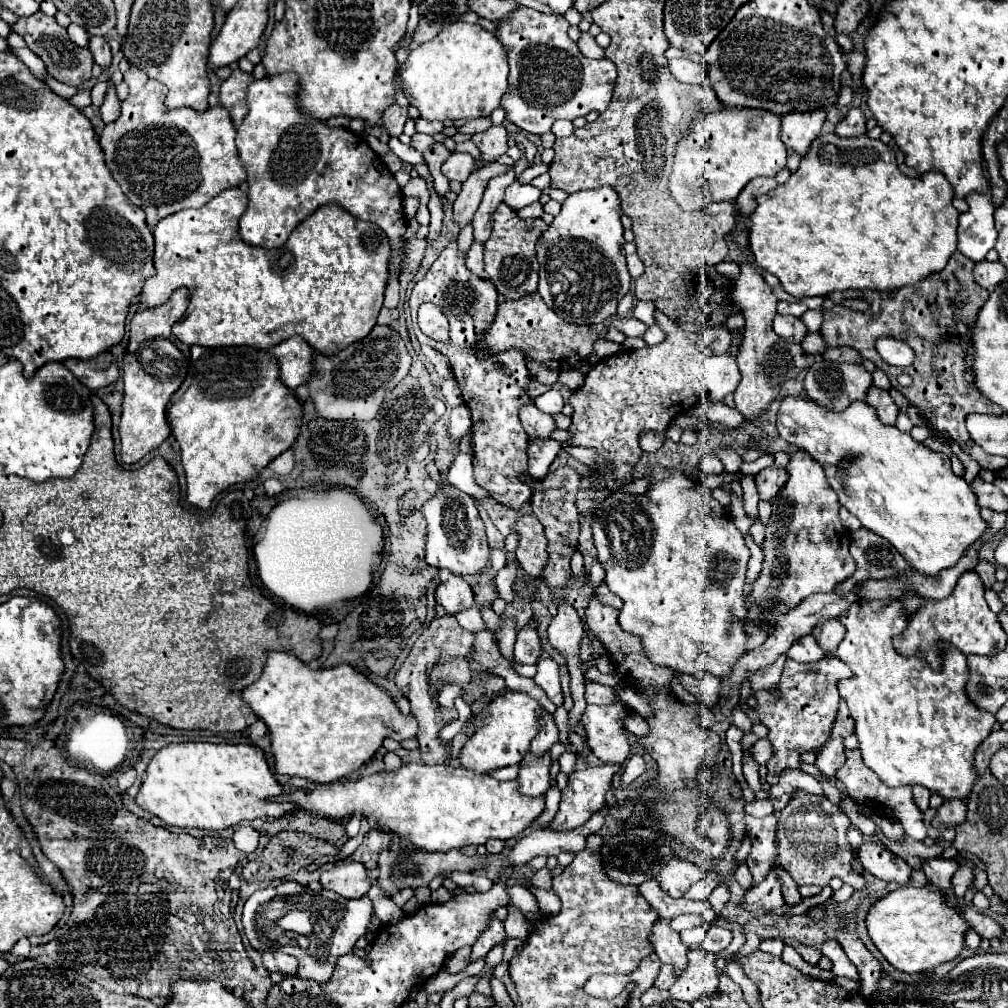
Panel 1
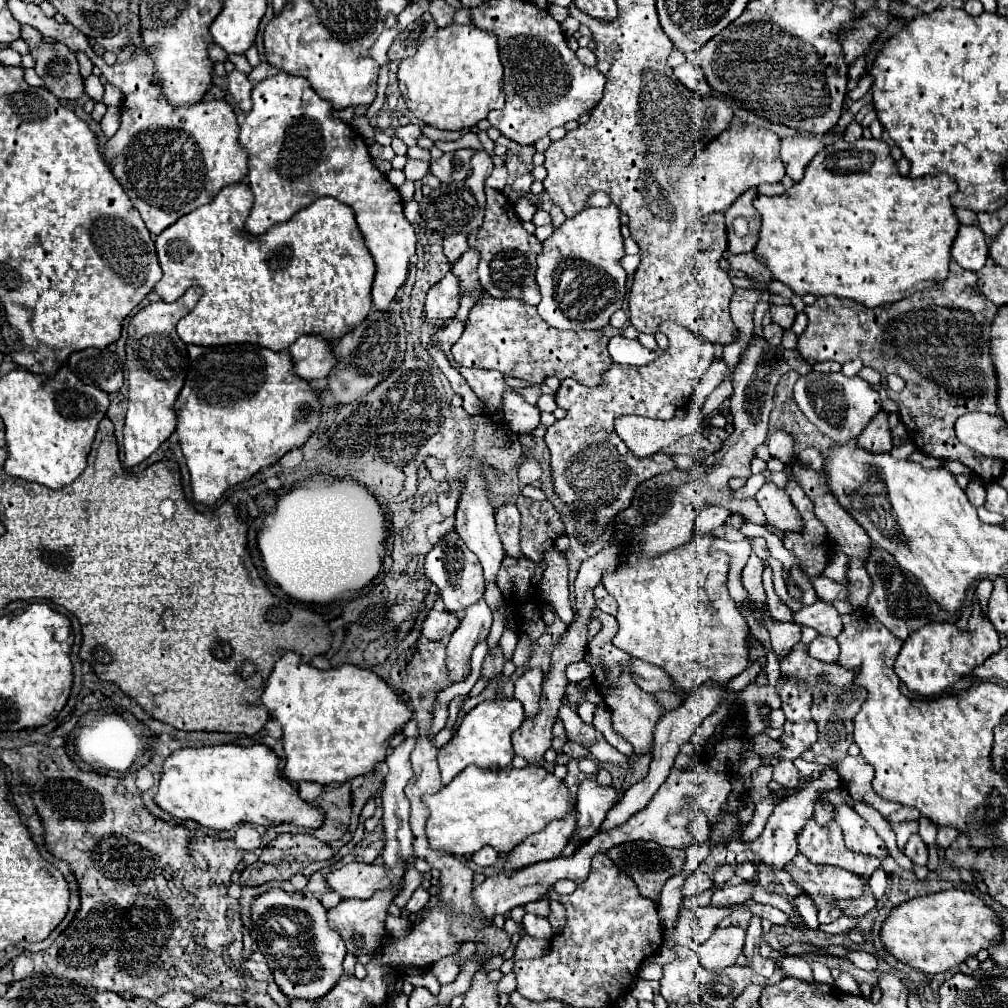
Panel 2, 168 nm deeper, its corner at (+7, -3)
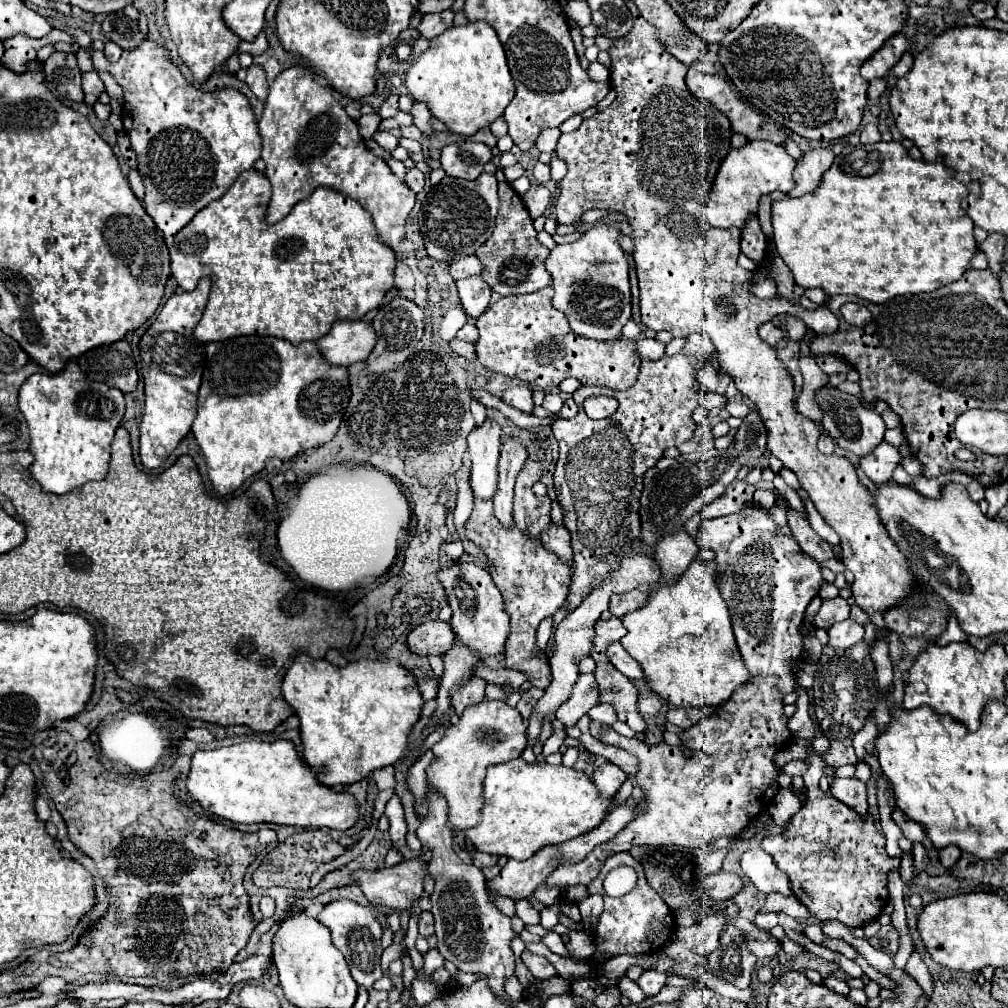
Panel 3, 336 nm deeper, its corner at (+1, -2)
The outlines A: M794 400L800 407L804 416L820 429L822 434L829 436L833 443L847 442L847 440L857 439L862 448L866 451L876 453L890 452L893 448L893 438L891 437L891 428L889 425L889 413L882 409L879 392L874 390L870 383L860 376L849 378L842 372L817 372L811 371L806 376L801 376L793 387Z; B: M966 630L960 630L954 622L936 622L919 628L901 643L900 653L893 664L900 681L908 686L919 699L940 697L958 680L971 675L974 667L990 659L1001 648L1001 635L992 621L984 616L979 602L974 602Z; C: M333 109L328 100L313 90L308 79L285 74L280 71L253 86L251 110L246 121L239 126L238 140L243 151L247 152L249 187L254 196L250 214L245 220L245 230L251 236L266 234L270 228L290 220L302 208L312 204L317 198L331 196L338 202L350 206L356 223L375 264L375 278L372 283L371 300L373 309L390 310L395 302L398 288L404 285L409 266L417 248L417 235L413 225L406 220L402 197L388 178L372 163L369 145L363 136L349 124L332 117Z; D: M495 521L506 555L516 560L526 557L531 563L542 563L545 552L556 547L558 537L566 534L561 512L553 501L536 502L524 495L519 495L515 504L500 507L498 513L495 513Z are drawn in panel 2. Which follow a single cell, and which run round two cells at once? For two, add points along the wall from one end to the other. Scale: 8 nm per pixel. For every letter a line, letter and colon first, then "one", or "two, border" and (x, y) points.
A: two, border (881, 409), (869, 420), (857, 436), (857, 439)
B: one
C: one
D: two, border (515, 504), (521, 521), (520, 549), (523, 556)

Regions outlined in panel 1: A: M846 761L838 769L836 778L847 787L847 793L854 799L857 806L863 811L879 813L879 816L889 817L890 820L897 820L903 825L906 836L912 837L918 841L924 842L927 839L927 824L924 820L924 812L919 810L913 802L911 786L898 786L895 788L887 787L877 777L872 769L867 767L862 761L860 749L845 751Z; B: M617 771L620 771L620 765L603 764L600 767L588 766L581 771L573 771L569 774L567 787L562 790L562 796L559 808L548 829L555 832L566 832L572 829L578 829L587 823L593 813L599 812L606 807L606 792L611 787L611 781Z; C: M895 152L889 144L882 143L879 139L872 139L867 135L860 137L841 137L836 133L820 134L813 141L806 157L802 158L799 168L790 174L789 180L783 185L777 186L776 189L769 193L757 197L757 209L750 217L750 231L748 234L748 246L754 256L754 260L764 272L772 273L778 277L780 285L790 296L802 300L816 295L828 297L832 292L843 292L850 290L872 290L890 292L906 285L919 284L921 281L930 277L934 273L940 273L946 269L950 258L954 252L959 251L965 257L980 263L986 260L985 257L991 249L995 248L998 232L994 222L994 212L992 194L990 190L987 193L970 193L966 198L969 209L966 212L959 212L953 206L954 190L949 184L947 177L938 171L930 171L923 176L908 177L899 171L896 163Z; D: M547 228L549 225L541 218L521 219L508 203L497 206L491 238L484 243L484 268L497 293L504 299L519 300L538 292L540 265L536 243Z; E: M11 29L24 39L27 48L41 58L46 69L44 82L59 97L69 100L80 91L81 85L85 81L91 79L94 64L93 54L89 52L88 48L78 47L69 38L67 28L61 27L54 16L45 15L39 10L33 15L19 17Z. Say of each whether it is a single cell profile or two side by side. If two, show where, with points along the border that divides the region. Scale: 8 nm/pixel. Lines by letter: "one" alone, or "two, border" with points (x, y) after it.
A: one
B: one
C: two, border (960, 212), (957, 217), (956, 250)
D: one
E: two, border (46, 74), (52, 75), (67, 85), (79, 88)

